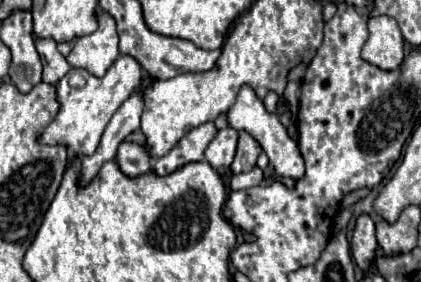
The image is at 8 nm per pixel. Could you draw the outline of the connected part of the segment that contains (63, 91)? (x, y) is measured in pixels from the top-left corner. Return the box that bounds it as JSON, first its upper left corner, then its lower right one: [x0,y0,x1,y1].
[39,56,143,156]

